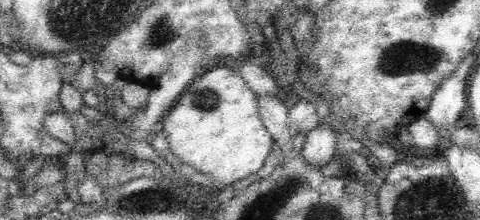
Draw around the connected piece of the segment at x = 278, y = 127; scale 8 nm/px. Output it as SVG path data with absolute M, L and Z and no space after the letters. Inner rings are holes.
M257 94L257 103L259 103L259 106L257 106L259 117L261 117L267 131L271 133L275 146L272 147L272 152L267 157L261 170L255 173L256 179L254 181L267 178L275 170L277 158L286 154L287 147L293 138L289 125L287 125L288 109L280 95L263 96Z

